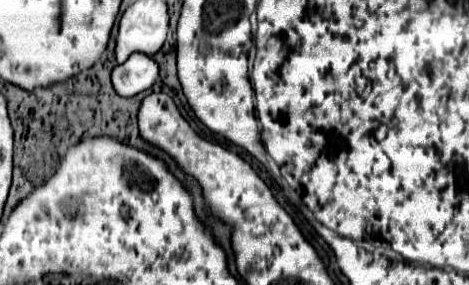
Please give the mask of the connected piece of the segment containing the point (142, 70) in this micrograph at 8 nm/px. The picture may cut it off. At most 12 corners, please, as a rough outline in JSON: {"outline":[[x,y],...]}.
{"outline":[[133,53],[113,69],[111,81],[121,97],[149,89],[159,65]]}

